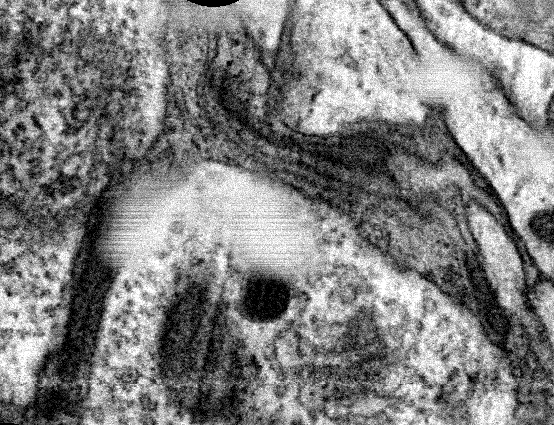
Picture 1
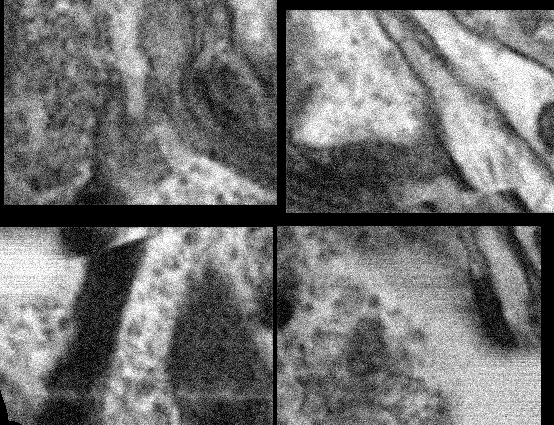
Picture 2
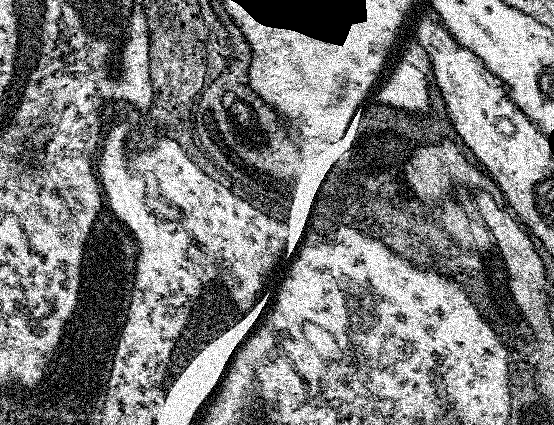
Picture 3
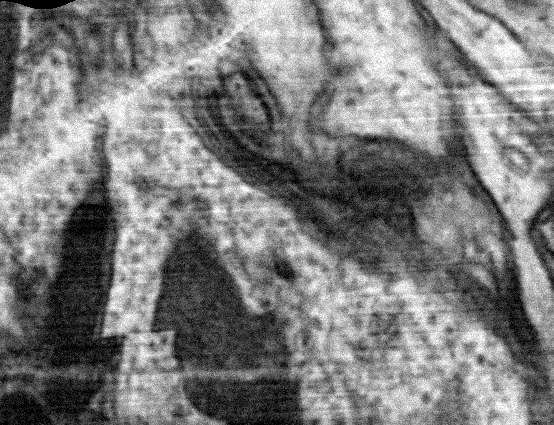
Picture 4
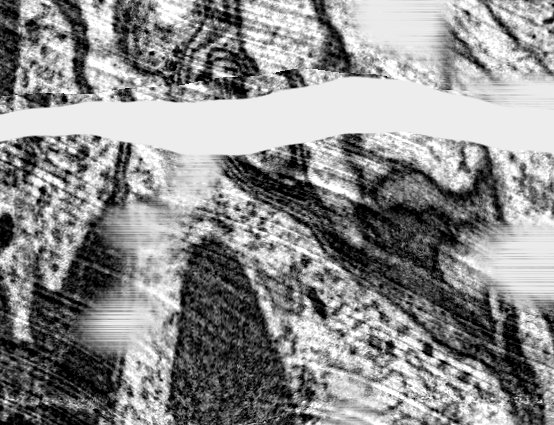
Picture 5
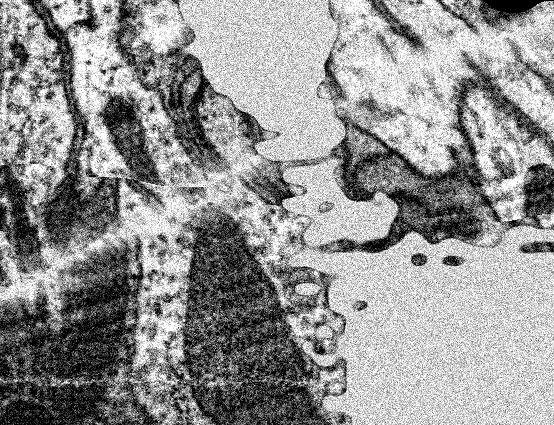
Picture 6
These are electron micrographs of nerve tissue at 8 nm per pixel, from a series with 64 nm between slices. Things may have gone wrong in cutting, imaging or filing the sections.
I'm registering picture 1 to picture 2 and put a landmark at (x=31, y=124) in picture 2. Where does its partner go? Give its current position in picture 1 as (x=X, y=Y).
(x=46, y=130)

